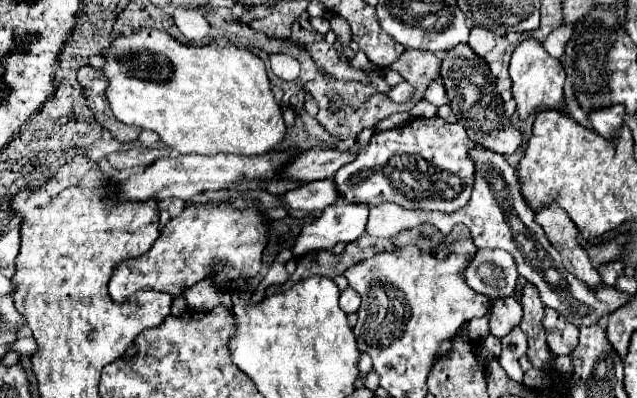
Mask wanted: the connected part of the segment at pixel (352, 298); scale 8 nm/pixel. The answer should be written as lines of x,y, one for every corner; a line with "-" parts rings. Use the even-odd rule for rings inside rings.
347,287
343,293
341,293
341,309
345,313
355,313
359,309
359,293
353,291
351,287

